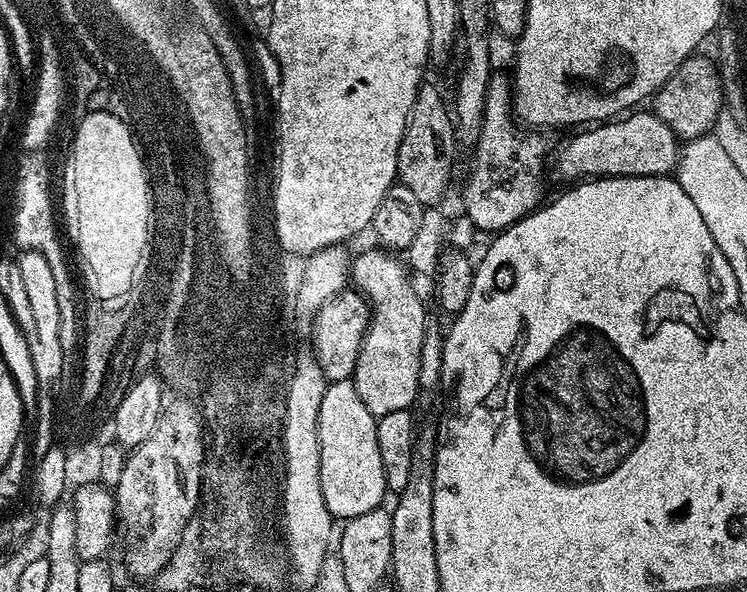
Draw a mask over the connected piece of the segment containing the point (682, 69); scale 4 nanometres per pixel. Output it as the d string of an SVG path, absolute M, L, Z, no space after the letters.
M699 54L689 56L656 92L654 103L657 118L666 122L666 126L670 126L672 133L681 141L705 135L716 124L724 107L724 90L717 65Z

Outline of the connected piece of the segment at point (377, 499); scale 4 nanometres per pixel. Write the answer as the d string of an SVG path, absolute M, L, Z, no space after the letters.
M351 379L333 380L322 394L322 406L318 410L318 446L320 447L320 489L326 502L326 510L337 521L343 522L367 514L369 510L385 503L386 478L382 470L382 454L378 454L377 417L366 410L366 402L358 398L358 390Z

